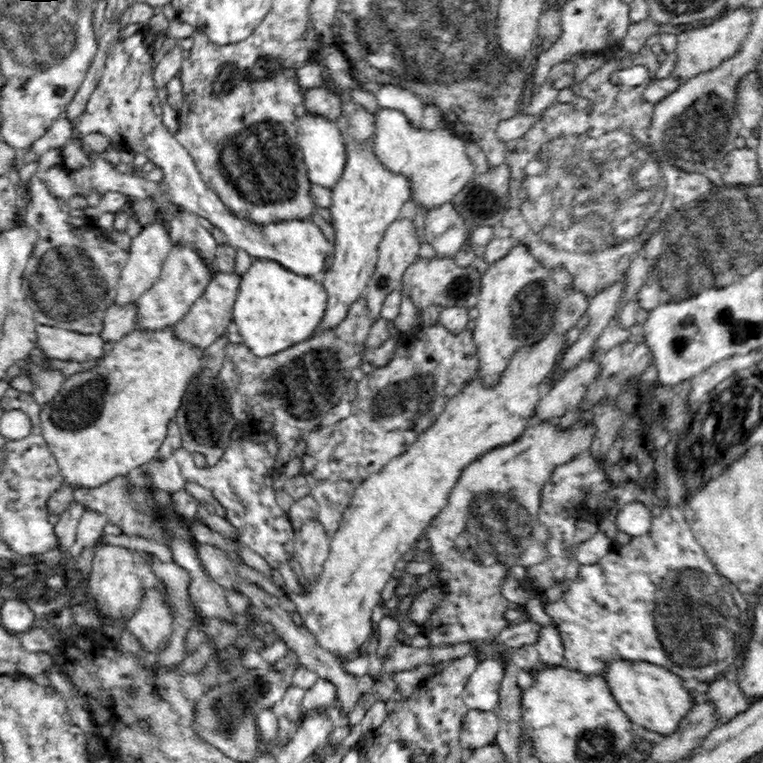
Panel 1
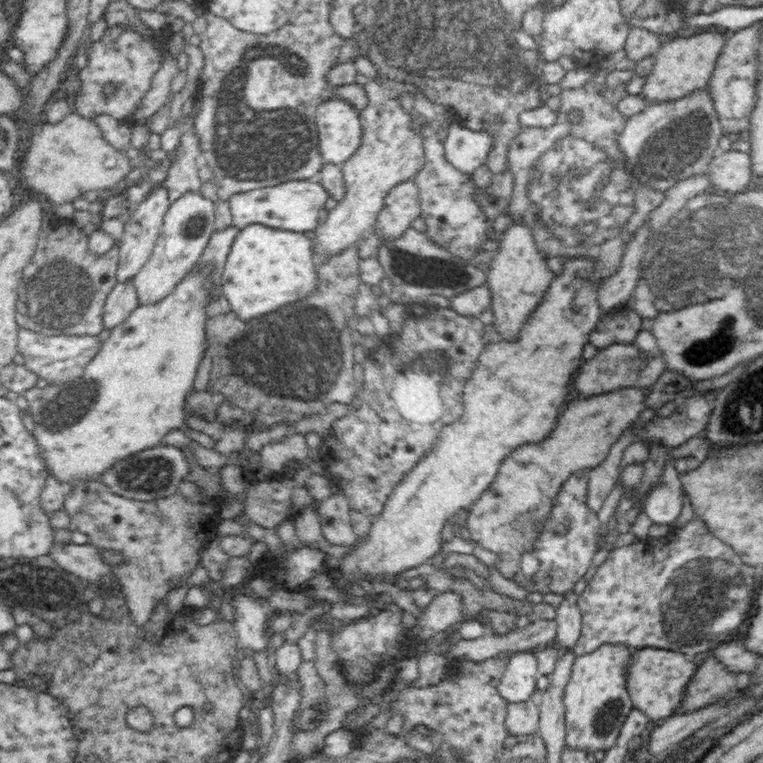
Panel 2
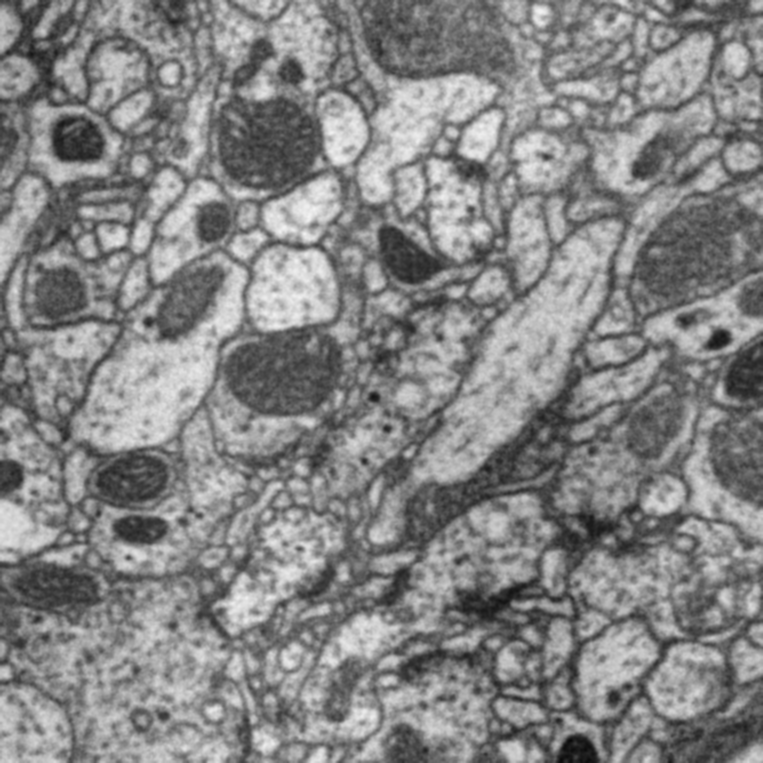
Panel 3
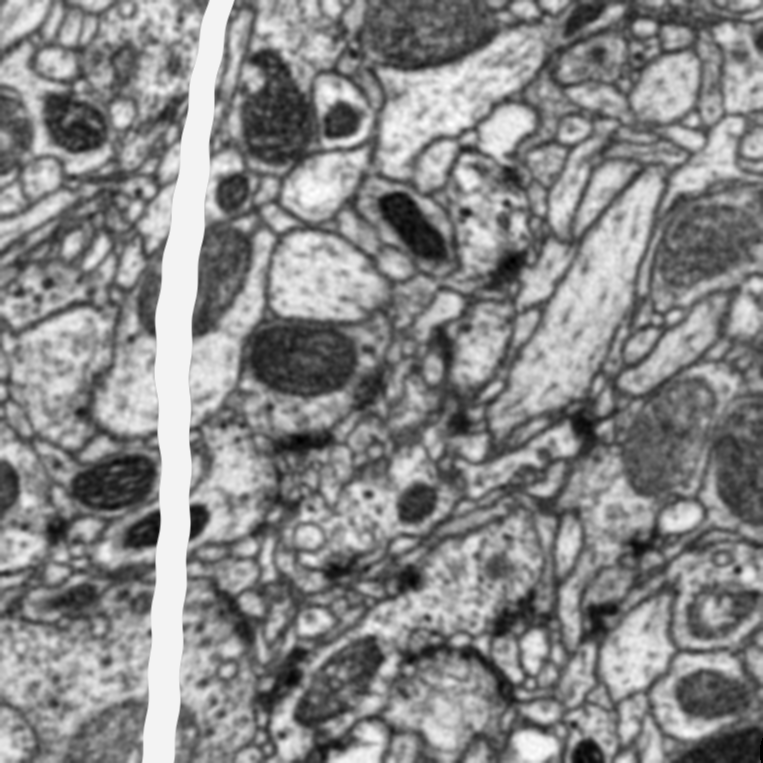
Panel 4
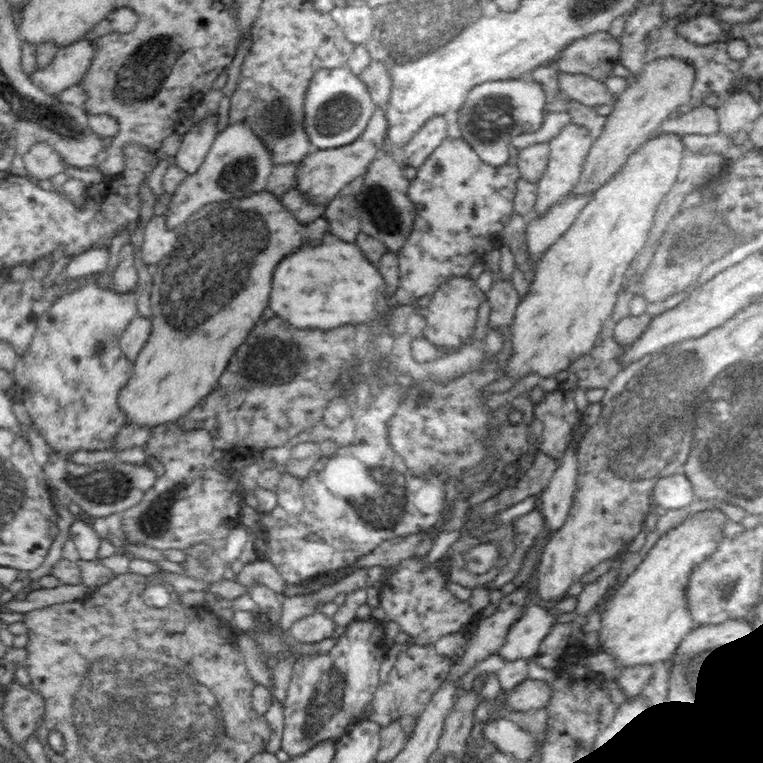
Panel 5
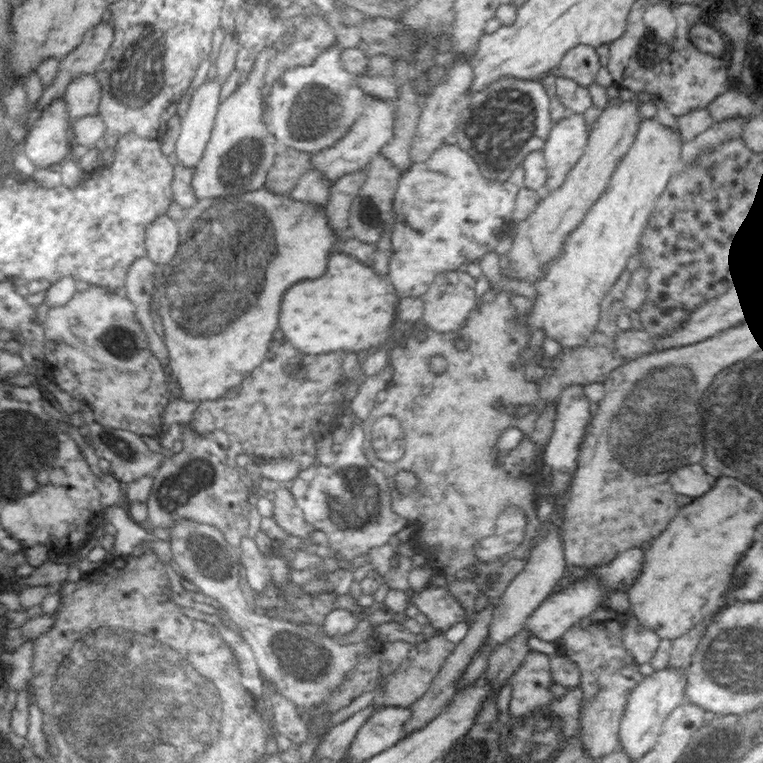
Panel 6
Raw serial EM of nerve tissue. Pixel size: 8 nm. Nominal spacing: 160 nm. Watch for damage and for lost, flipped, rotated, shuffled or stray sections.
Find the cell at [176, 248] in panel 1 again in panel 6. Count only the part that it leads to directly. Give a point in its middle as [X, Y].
[241, 147]

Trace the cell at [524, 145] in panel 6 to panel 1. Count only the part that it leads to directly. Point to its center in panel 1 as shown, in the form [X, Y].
[435, 159]

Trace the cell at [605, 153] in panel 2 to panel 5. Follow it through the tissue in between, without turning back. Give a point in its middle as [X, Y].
[532, 162]

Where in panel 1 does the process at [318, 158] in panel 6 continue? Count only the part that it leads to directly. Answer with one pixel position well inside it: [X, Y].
[126, 105]

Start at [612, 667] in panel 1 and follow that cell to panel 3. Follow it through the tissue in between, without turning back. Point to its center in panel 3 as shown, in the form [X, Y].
[693, 680]

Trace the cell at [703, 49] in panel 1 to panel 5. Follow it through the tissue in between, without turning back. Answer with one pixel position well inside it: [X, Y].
[667, 84]

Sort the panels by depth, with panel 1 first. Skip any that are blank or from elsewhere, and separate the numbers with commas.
1, 2, 3, 4, 5, 6

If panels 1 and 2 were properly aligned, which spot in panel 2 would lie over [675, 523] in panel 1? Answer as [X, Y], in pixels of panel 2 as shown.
[698, 516]

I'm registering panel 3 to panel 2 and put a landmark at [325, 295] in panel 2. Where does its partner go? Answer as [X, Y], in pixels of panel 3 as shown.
[337, 316]

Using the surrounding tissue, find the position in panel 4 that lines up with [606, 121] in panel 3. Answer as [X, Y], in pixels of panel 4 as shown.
[614, 122]

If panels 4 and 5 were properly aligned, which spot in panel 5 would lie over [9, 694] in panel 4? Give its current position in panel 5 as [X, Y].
[37, 667]

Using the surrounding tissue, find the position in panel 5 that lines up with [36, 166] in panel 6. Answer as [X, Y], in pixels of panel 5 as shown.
[36, 162]

